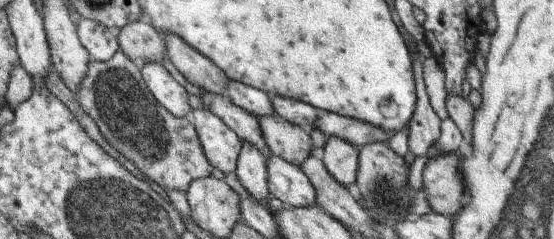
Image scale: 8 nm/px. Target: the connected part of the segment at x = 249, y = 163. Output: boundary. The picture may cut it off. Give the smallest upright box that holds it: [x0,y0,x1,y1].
[235,142,269,204]

